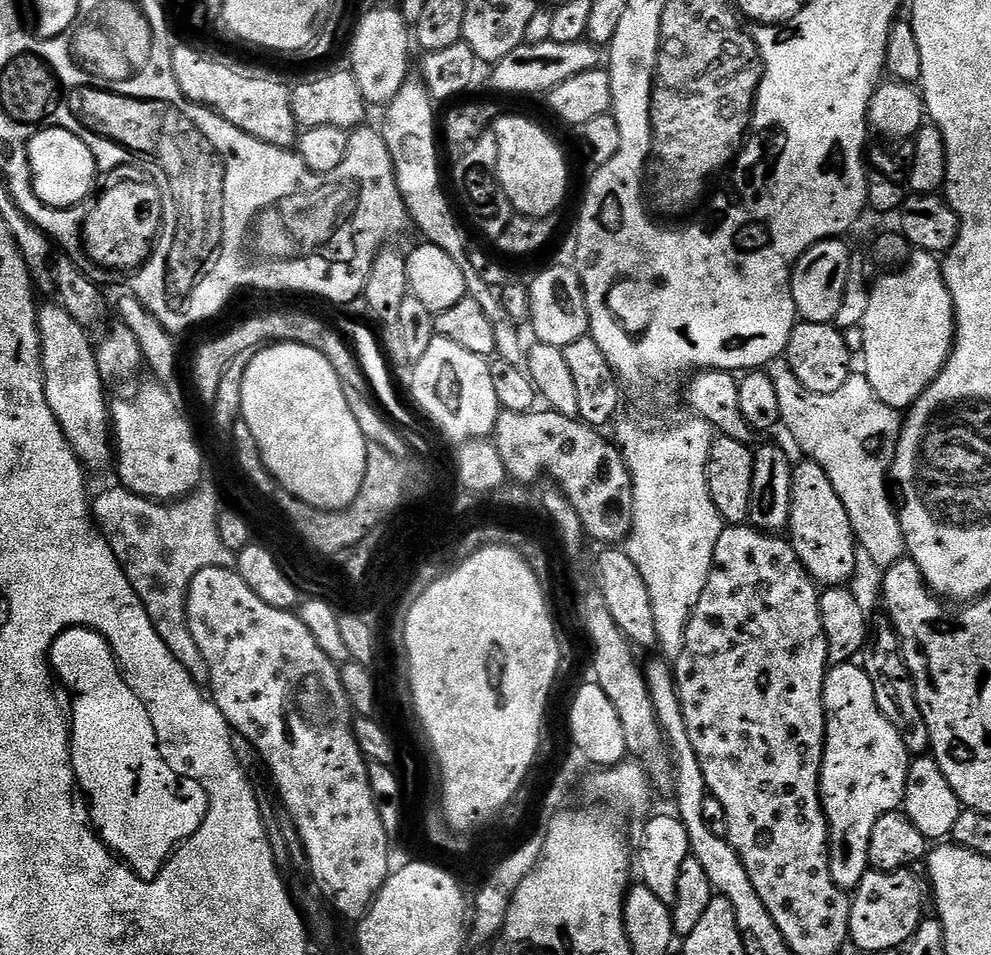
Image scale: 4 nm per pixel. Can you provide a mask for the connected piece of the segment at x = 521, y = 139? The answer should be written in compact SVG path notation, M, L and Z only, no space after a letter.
M528 116L496 117L496 177L506 198L521 216L550 216L568 192L568 164L556 140Z

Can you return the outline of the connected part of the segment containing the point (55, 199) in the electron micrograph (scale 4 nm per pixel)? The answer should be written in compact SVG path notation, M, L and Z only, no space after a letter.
M44 128L28 143L28 157L35 194L46 208L75 209L91 192L98 169L83 137L70 134L65 128Z

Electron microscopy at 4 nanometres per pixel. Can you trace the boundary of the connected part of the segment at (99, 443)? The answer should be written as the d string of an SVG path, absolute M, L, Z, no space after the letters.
M53 302L39 309L38 323L40 326L40 365L44 367L44 389L46 402L50 402L50 410L54 410L54 418L62 426L62 434L70 442L74 454L79 458L85 469L104 468L114 460L114 437L110 427L110 400L104 397L106 382L100 376L96 350L93 341L88 341L89 333L80 326L62 308Z

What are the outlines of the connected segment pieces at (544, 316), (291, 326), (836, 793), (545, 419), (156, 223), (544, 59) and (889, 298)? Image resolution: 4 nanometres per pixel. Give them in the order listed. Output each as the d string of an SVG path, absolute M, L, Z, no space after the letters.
M575 267L548 268L538 273L527 289L530 325L539 343L564 349L570 342L578 342L578 338L589 335L584 287L580 285L580 273Z
M268 312L265 316L252 316L241 324L233 326L229 332L208 340L196 352L192 360L192 380L196 383L196 392L205 402L215 400L218 394L218 382L222 382L222 374L226 374L226 366L238 358L238 354L249 352L265 345L267 342L287 342L301 344L318 350L334 366L340 375L340 381L348 388L365 387L364 371L360 369L360 359L349 341L339 331L336 332L324 320L311 316L308 312Z
M836 662L824 678L824 761L820 771L820 801L828 819L828 861L830 874L839 888L854 890L870 870L868 851L874 822L882 814L897 811L904 803L910 754L898 730L882 714L876 701L874 682L856 662Z
M501 411L494 443L507 475L513 481L531 485L545 472L573 504L591 539L605 540L608 546L623 541L632 531L632 479L619 447L575 416L540 411Z
M144 182L118 183L101 196L87 216L84 242L89 256L96 263L114 270L135 269L151 255L163 225L163 200L153 183Z
M547 40L541 44L523 43L520 47L515 48L506 58L502 58L498 63L491 65L492 88L496 92L505 92L508 96L536 96L547 94L552 91L554 86L566 82L566 78L574 78L583 72L594 72L601 67L602 52L597 45L589 44L584 40L578 42L554 42Z
M916 250L899 270L884 274L880 281L870 288L869 306L862 323L864 330L864 368L862 374L870 386L890 407L907 410L944 369L948 355L952 352L952 341L956 335L956 311L952 309L952 299L948 284L944 280L942 264L933 253Z

